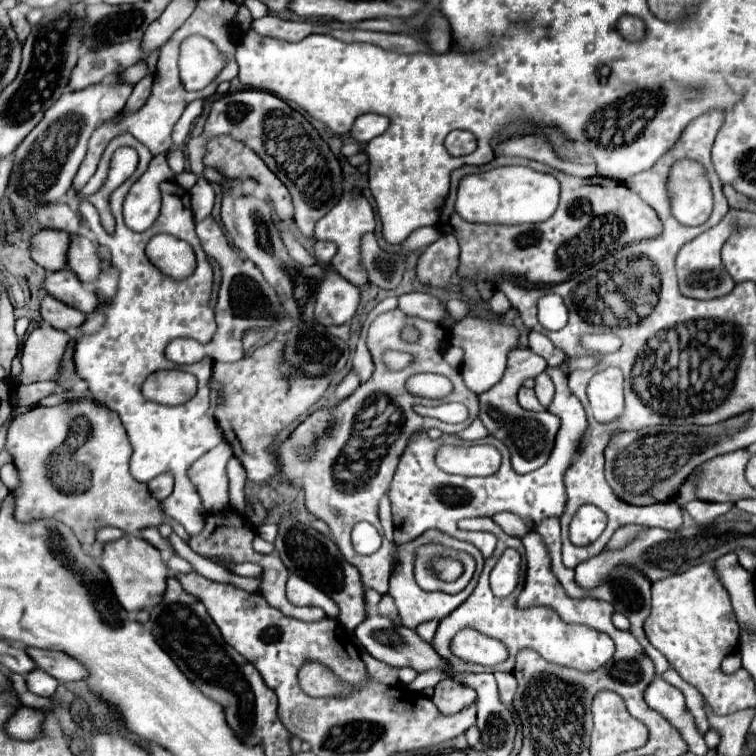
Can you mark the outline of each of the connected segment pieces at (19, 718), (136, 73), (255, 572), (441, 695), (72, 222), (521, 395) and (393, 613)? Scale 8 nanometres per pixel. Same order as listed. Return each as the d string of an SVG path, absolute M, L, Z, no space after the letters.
M20 705L16 709L16 713L8 719L5 724L5 731L18 741L34 741L36 737L42 735L42 727L44 727L44 715L32 707Z
M138 61L136 65L132 65L132 67L128 67L126 71L124 71L124 79L126 81L130 81L132 85L136 85L140 79L144 79L148 75L148 65L146 63L142 63L142 61Z
M242 563L242 565L234 565L234 573L240 577L260 577L262 569L260 565L254 563Z
M440 681L432 695L432 701L444 715L452 715L464 707L468 707L476 699L476 691L466 685L458 685L456 681Z
M48 203L46 207L36 209L36 219L42 227L48 229L62 229L70 235L78 233L78 215L72 213L72 209L64 203Z
M520 387L518 391L518 399L520 399L520 405L528 411L540 411L542 405L538 403L536 395L534 395L534 389L526 389L526 387Z
M386 593L384 597L382 597L382 601L378 603L378 613L380 615L384 615L384 617L390 617L390 619L398 619L398 611L394 609L394 605L392 605L394 601L392 601L392 597Z

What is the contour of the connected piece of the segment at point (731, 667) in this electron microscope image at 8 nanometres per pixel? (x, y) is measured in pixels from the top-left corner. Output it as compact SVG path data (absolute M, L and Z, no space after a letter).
M732 653L732 655L728 655L728 657L722 661L722 671L726 671L726 673L738 671L740 667L742 667L742 661L740 661L740 653Z

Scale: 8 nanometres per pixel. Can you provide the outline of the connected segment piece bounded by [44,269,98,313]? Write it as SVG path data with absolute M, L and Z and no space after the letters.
M70 269L48 273L44 279L44 291L54 299L60 299L64 305L70 305L82 313L90 313L98 305L96 293L84 289Z

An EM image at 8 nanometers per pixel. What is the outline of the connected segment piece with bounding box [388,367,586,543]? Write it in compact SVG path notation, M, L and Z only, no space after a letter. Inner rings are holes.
M548 367L546 373L550 375L556 393L552 403L548 405L548 411L560 417L560 429L562 439L556 439L556 447L552 449L550 459L540 469L518 475L510 467L510 453L508 449L496 441L494 437L484 437L482 443L494 445L502 453L502 467L492 477L462 477L462 475L450 475L444 473L434 457L440 445L450 445L452 435L444 435L438 441L432 441L428 435L420 435L412 439L400 457L398 469L394 473L394 479L388 489L388 497L392 503L392 517L394 517L394 537L396 543L406 543L422 535L426 529L440 529L456 539L462 539L462 531L456 529L458 519L462 517L494 517L500 511L512 511L516 513L532 531L548 519L548 517L560 517L562 515L567 494L564 485L564 473L572 465L572 459L576 457L582 437L586 433L586 413L578 401L578 397L570 391L566 375L560 367Z

